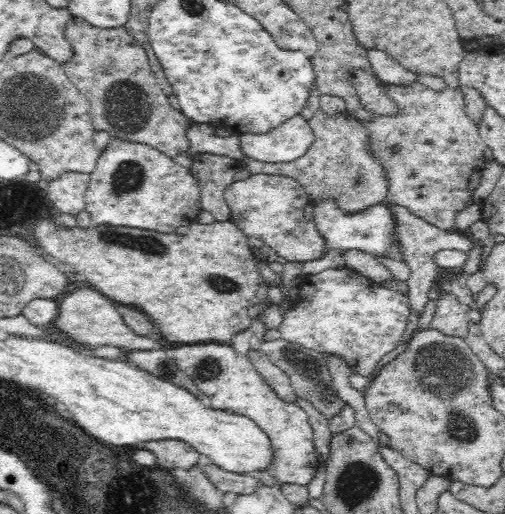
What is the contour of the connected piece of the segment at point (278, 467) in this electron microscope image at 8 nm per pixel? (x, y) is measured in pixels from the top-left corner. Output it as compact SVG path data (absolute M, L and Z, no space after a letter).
M201 343L201 344L178 344L174 349L168 349L167 354L180 370L186 372L190 378L194 379L197 388L203 394L210 397L210 407L224 412L238 413L246 418L252 419L260 426L273 443L273 449L277 456L276 461L272 461L272 474L278 483L295 483L301 486L308 486L317 477L318 469L321 467L318 458L320 454L314 444L314 429L309 423L309 415L305 409L298 406L296 402L284 401L278 394L266 384L264 378L252 366L252 362L246 355L237 353L229 343Z

